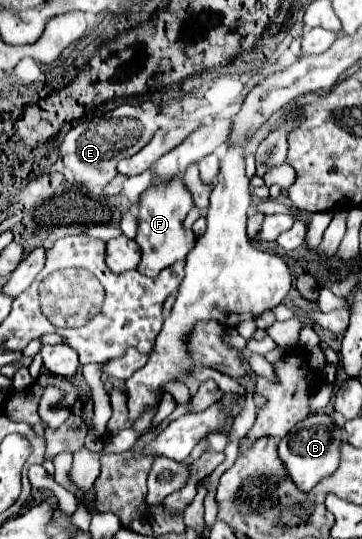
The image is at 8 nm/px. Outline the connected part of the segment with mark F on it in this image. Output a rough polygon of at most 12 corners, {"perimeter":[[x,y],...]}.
{"perimeter":[[180,179],[140,195],[146,277],[184,261],[196,237],[182,227],[192,195]]}

